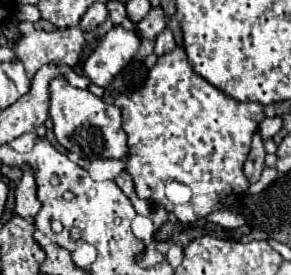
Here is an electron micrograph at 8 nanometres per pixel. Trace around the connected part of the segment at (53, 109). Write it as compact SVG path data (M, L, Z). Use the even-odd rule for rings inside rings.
M56 77L50 83L50 119L54 121L56 141L82 159L126 159L128 155L128 137L122 129L120 109L86 89L72 87L64 77Z

